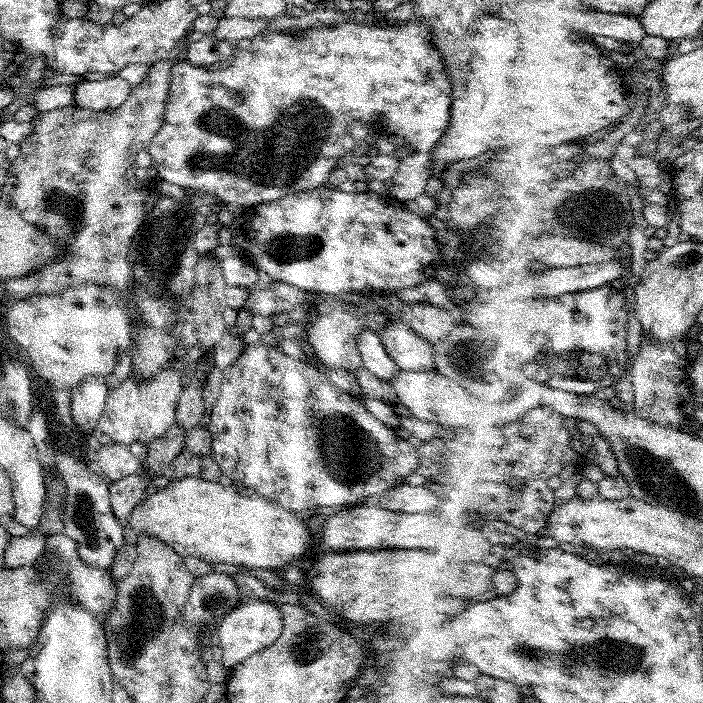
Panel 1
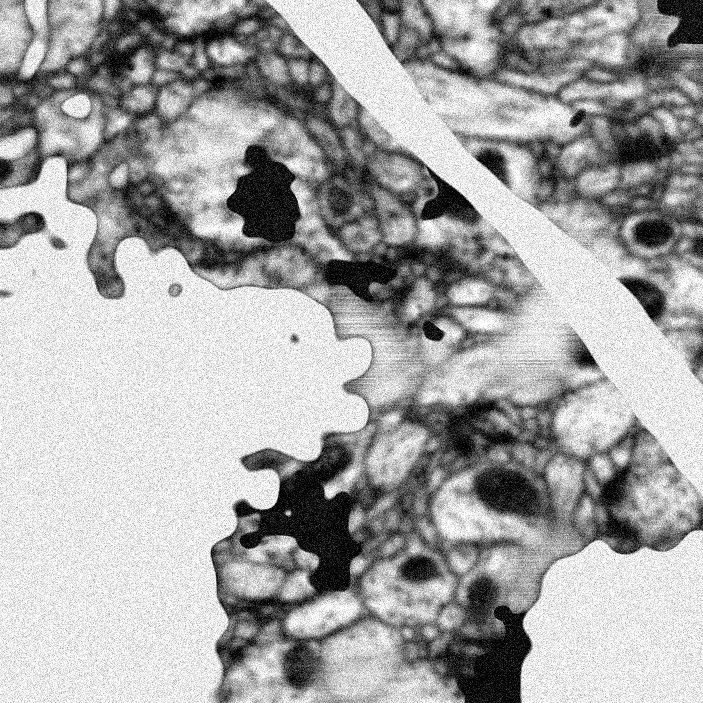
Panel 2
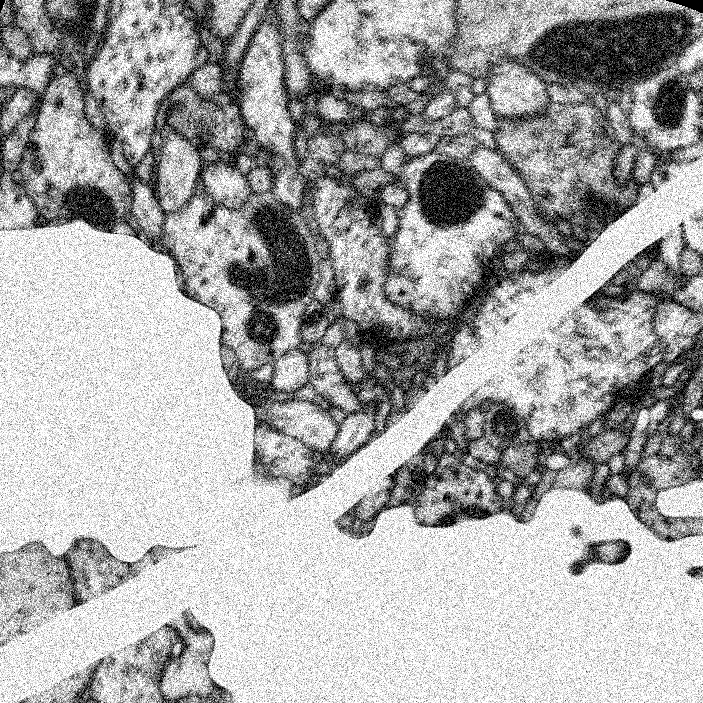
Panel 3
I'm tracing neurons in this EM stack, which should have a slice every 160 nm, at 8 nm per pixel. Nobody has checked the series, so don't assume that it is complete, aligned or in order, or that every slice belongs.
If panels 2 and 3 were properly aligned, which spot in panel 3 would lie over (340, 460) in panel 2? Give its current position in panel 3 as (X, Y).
(253, 337)

